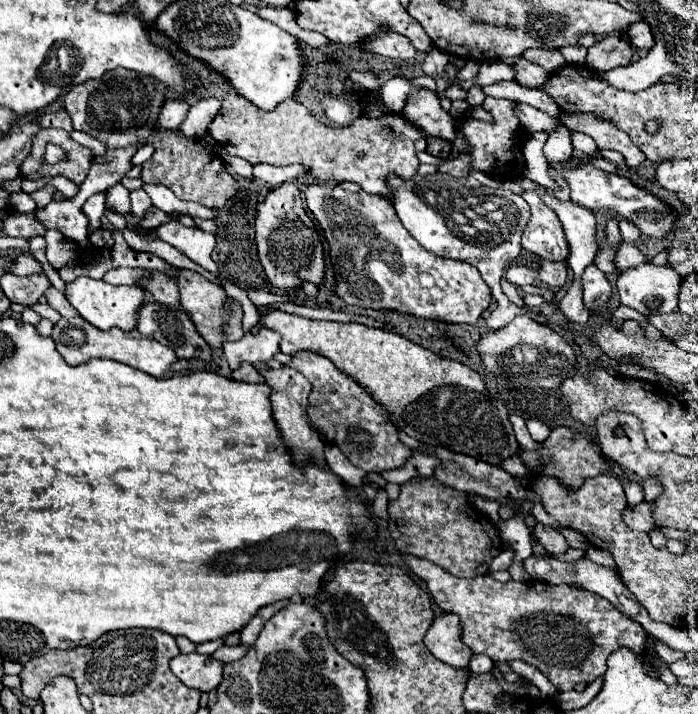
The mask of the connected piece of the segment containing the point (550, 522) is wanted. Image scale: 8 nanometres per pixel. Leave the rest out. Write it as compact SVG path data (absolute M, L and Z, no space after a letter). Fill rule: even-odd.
M535 501L533 503L533 509L532 509L532 514L535 517L535 519L539 522L541 522L544 525L551 526L555 529L559 529L562 526L555 521L543 508L542 504L538 501L538 503Z

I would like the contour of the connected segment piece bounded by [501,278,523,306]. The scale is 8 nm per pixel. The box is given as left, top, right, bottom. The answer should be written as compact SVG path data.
M505 278L501 280L501 288L503 288L503 294L513 302L513 304L517 304L517 306L523 306L523 300L521 300L521 296L517 294L517 288L511 284L511 282L507 282Z

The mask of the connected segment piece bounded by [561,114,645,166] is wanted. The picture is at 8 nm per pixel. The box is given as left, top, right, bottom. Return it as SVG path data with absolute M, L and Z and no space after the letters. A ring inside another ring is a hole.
M561 114L561 122L573 132L589 134L597 142L599 150L609 148L621 152L629 166L639 166L645 162L645 154L633 144L633 140L597 114Z

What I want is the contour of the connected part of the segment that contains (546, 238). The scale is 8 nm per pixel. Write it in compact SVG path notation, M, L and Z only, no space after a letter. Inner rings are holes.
M549 172L549 178L557 184L559 190L547 188L547 186L537 186L533 192L523 192L523 198L531 206L531 220L523 232L523 248L549 260L567 260L569 256L569 242L563 234L561 220L557 220L557 214L541 200L541 192L549 192L549 196L557 200L569 202L569 184L557 176L557 172Z

